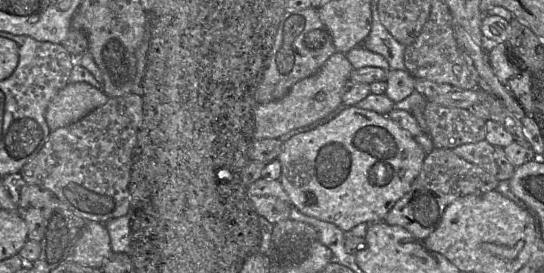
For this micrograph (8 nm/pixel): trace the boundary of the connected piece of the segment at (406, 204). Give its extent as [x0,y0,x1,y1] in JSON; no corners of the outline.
[384,148,499,239]

